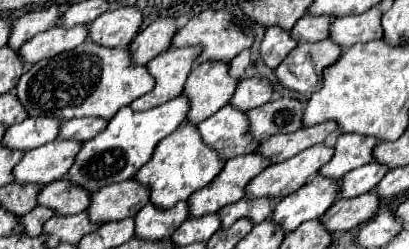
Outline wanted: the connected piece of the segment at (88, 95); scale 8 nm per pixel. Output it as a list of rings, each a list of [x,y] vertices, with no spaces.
[[[84,42],[60,56],[40,60],[30,66],[16,84],[16,96],[30,118],[46,116],[70,120],[94,116],[110,120],[120,108],[150,92],[152,86],[152,76],[144,66],[134,66],[130,62],[128,50],[104,48],[94,46],[94,42]]]

